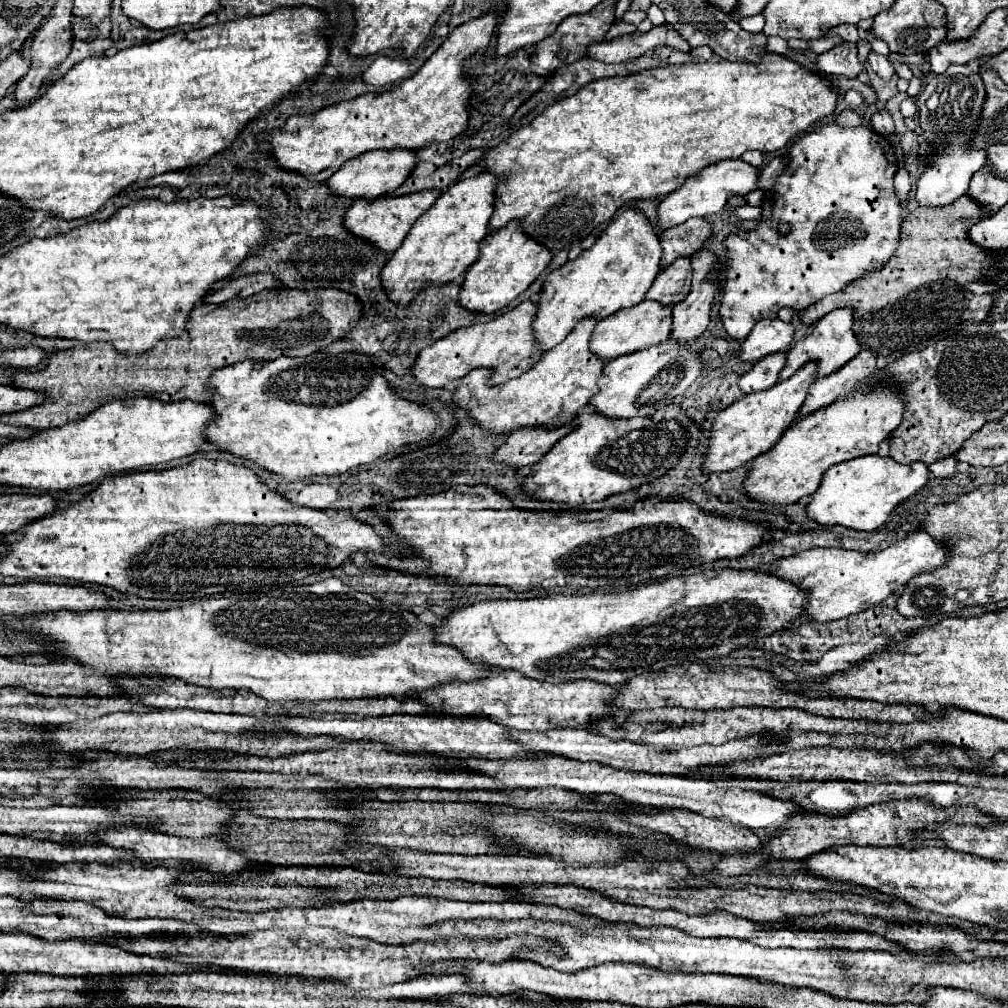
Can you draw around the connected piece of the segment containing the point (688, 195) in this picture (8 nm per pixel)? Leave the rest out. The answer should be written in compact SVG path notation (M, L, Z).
M725 159L725 161L719 161L719 163L703 169L703 173L689 177L689 181L685 181L685 185L681 185L677 191L663 197L659 211L657 211L657 215L661 219L661 229L681 225L691 217L705 217L705 215L721 213L733 195L745 197L747 193L755 191L759 177L761 177L761 167L753 167L753 165L745 163L743 159Z

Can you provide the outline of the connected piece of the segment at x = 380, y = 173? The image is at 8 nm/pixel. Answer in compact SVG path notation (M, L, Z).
M377 149L361 153L359 157L353 157L339 169L339 173L333 173L327 183L331 185L333 193L345 195L345 197L361 197L361 199L375 199L381 195L391 195L415 169L417 165L417 151L415 149Z

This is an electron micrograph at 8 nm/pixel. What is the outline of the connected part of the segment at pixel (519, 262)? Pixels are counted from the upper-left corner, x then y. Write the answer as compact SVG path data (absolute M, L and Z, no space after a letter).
M511 221L497 233L489 233L483 239L481 253L477 261L467 269L467 277L461 283L459 303L471 311L493 313L517 299L549 267L551 259L553 253L529 237L523 231L521 221Z

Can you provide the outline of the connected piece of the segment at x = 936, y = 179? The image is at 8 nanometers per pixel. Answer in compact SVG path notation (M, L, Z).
M969 61L965 65L951 65L941 75L931 75L925 89L917 95L921 137L929 147L929 155L917 175L915 201L919 207L937 209L951 205L955 199L967 193L973 173L987 163L987 151L973 147L973 139L979 127L983 101L987 97L985 85L977 73L979 63Z

